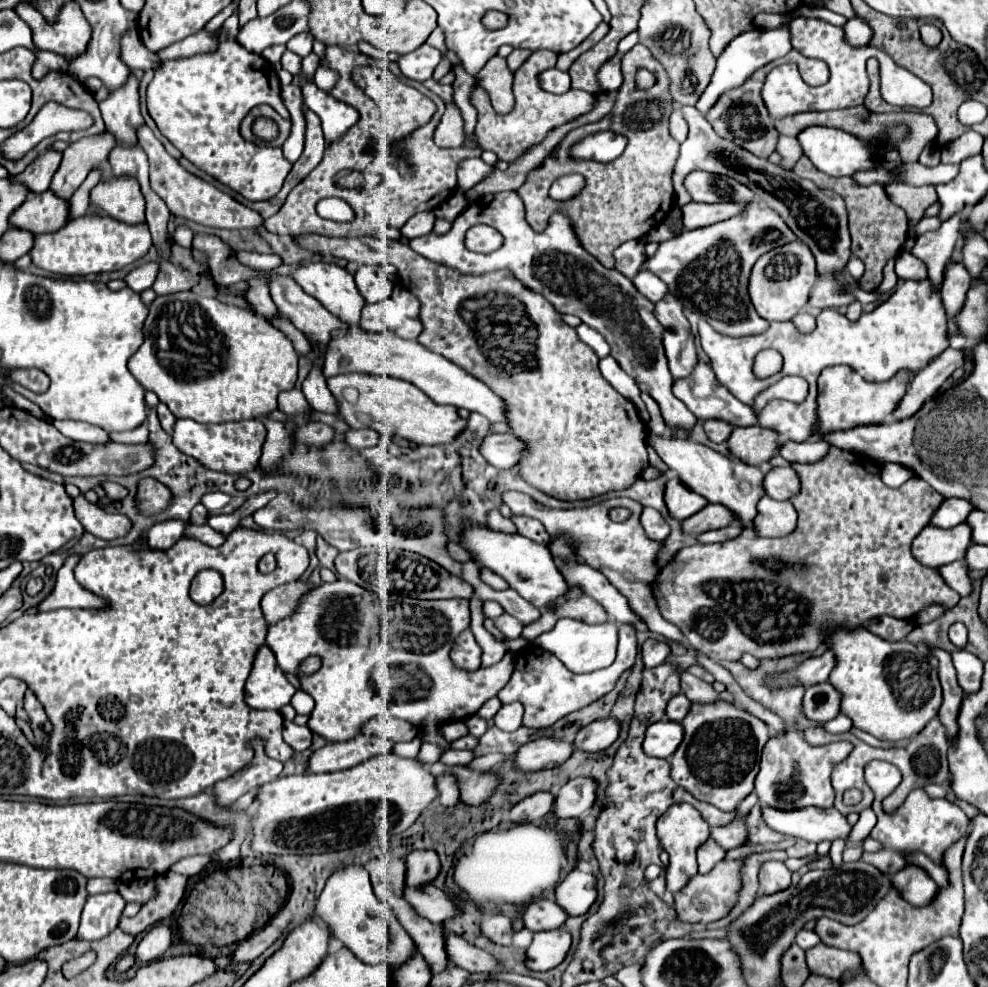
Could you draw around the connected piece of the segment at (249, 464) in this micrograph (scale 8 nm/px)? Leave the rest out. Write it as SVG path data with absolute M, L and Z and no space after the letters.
M184 418L176 420L172 434L174 446L182 454L196 458L208 470L224 474L246 474L256 470L264 438L266 438L266 428L260 420L246 420L238 424L198 424L190 418Z

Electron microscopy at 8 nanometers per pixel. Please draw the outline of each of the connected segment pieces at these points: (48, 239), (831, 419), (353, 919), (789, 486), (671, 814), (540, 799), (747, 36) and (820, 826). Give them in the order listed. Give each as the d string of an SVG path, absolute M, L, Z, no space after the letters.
M106 214L102 216L82 216L78 220L68 222L60 230L52 234L34 236L34 246L30 250L32 264L60 276L88 276L100 272L120 270L138 258L142 258L148 248L152 246L150 232L146 224L142 226L128 226L118 222Z
M828 366L818 378L818 416L824 434L832 430L848 430L860 424L880 424L890 418L898 400L904 396L908 380L914 372L900 370L886 382L868 382L850 366Z
M350 864L336 870L316 904L316 912L330 926L332 936L342 940L352 952L358 952L358 958L368 964L394 964L400 966L410 958L414 942L408 932L400 926L394 912L382 904L372 888L370 874L360 864Z
M770 468L764 476L762 482L766 494L774 500L790 500L790 496L794 496L798 492L800 480L798 474L792 468Z
M672 804L656 822L656 834L658 840L662 844L662 848L668 852L670 862L666 868L666 890L668 892L678 892L682 890L694 876L696 876L696 850L698 846L702 846L708 840L708 830L710 826L706 824L706 820L698 814L696 808L692 808L690 804Z
M536 792L520 800L518 804L514 804L512 810L508 812L508 820L514 824L534 822L552 810L552 802L554 802L554 796L550 792Z
M784 22L784 26L776 28L776 30L762 30L762 28L752 28L748 32L742 32L740 36L736 36L732 42L728 42L728 46L724 48L724 52L718 56L716 60L716 70L712 74L712 80L710 84L706 86L704 94L698 98L696 102L696 108L706 114L708 108L714 106L714 100L718 100L720 94L724 94L726 90L742 84L742 80L746 80L746 76L750 76L754 70L762 68L764 64L776 60L776 58L782 58L786 56L790 50L792 50L792 44L790 44L790 24Z
M764 806L764 822L786 836L802 838L808 842L848 838L850 824L836 808L798 808L798 810L778 810Z

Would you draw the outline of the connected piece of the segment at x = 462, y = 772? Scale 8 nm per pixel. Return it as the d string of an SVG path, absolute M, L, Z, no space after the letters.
M440 762L432 764L430 766L430 772L436 776L444 770L450 770L458 780L460 780L460 800L466 802L466 804L472 804L472 806L478 806L482 802L486 802L494 788L498 786L498 780L494 776L490 776L488 772L472 772L468 770L466 766L454 766L454 768L448 768L448 766L442 766Z

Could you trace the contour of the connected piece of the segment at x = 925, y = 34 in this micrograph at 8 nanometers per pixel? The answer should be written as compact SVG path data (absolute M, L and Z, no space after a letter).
M924 24L920 28L920 34L922 34L922 42L926 46L930 46L930 48L936 48L940 44L940 40L942 40L942 32L932 24Z

